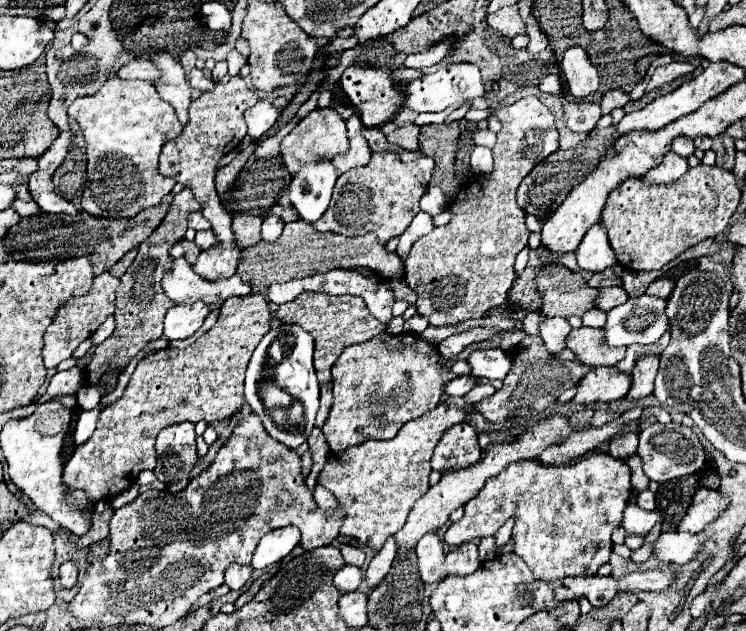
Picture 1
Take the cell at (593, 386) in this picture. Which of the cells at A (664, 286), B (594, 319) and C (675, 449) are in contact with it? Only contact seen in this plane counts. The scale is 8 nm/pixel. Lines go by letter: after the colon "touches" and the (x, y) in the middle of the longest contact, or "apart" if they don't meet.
A: apart
B: apart
C: apart

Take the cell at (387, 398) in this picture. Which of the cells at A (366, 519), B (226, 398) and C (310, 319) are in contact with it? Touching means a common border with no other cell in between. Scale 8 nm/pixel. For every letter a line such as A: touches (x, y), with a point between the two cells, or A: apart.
A: touches (392, 437)
B: apart
C: touches (335, 362)

